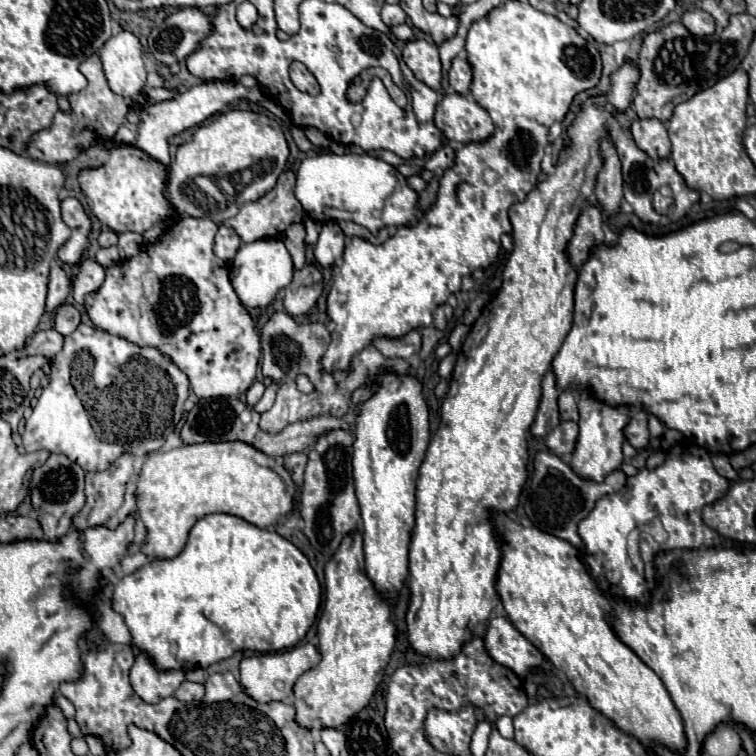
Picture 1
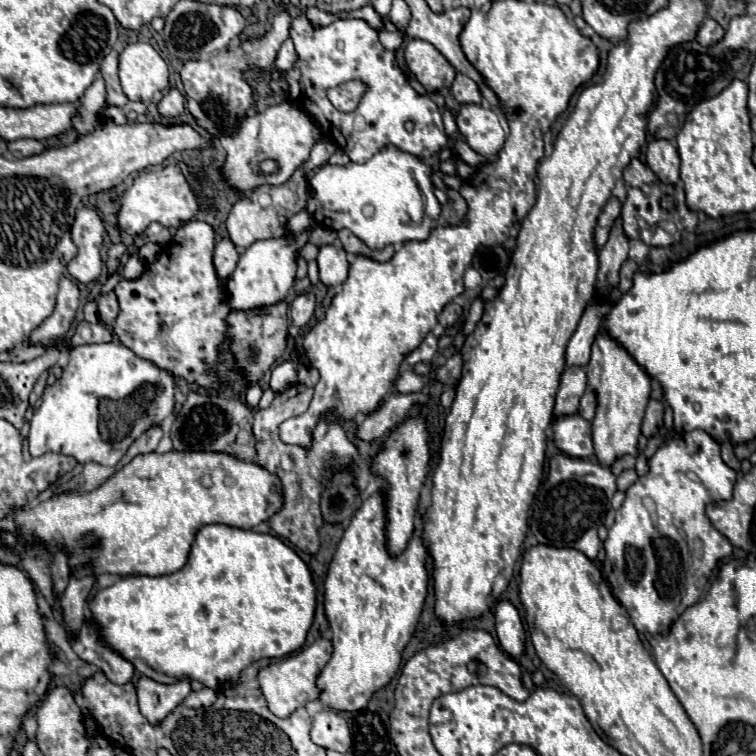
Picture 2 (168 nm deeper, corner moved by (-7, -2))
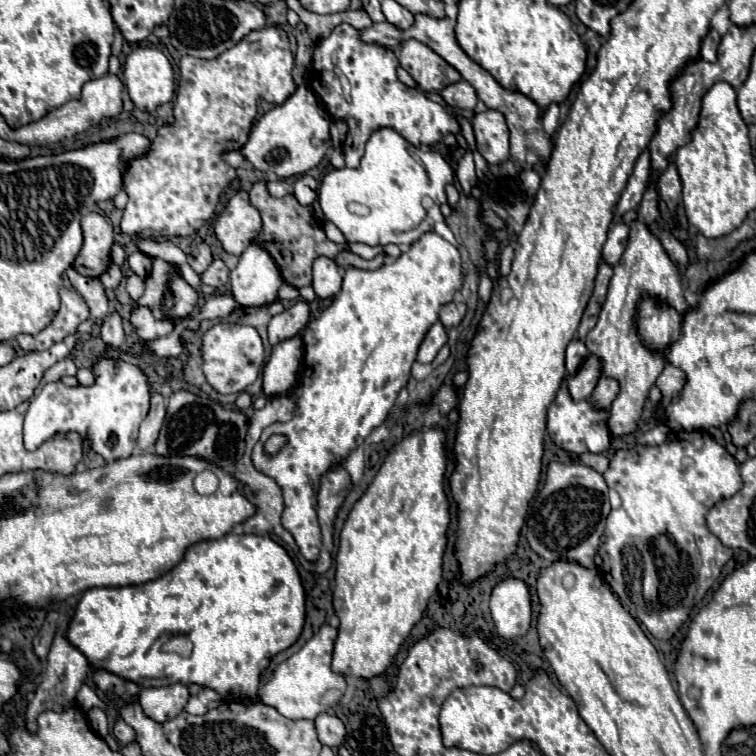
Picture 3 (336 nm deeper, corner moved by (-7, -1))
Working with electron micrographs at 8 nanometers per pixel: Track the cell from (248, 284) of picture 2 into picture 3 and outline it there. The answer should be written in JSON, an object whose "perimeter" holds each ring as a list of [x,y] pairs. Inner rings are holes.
{"perimeter":[[[252,243],[240,255],[238,265],[230,271],[234,301],[244,307],[260,307],[276,301],[282,283],[284,279],[276,261],[258,243]]]}

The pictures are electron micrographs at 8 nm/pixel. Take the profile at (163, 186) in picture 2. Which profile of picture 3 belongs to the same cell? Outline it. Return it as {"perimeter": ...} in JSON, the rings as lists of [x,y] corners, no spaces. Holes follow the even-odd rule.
{"perimeter":[[[266,25],[258,31],[246,35],[232,49],[224,51],[212,61],[182,57],[180,61],[180,83],[174,103],[174,125],[164,125],[158,129],[158,137],[152,141],[148,155],[132,159],[128,163],[124,185],[128,193],[128,205],[122,215],[122,233],[132,237],[178,237],[192,235],[200,229],[212,215],[218,205],[222,189],[236,177],[234,169],[220,159],[222,151],[240,149],[250,133],[252,121],[256,117],[256,101],[268,99],[272,103],[284,103],[288,95],[294,93],[296,85],[292,81],[294,57],[288,47],[288,35],[282,27]]]}

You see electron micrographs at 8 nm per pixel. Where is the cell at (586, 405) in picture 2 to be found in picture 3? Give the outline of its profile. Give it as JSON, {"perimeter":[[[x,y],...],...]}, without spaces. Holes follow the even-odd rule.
{"perimeter":[[[600,377],[596,389],[592,391],[592,395],[590,395],[590,399],[588,399],[588,403],[590,403],[594,409],[604,409],[604,411],[608,411],[610,405],[612,405],[612,401],[614,401],[614,397],[616,397],[616,393],[618,393],[618,383],[616,383],[614,379]]]}

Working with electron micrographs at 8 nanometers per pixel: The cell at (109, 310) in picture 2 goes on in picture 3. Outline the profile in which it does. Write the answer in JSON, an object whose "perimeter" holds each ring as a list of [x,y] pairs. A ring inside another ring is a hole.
{"perimeter":[[[112,311],[112,313],[106,315],[106,319],[102,321],[102,339],[112,349],[122,347],[122,343],[124,343],[124,329],[122,329],[120,313]]]}

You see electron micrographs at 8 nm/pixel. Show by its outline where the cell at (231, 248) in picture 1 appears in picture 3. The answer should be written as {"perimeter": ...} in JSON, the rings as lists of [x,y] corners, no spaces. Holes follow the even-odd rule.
{"perimeter":[[[214,259],[210,263],[210,267],[204,271],[202,283],[212,285],[212,287],[224,287],[228,281],[228,273],[230,273],[230,269],[226,267],[226,263],[222,259]]]}

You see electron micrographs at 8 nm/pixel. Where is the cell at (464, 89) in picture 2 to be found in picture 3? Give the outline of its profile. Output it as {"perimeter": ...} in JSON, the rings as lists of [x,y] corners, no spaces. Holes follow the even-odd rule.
{"perimeter":[[[458,81],[452,83],[448,87],[444,87],[440,91],[440,95],[444,97],[444,101],[452,107],[452,109],[462,109],[462,111],[474,111],[478,105],[478,97],[474,87],[468,81]]]}

